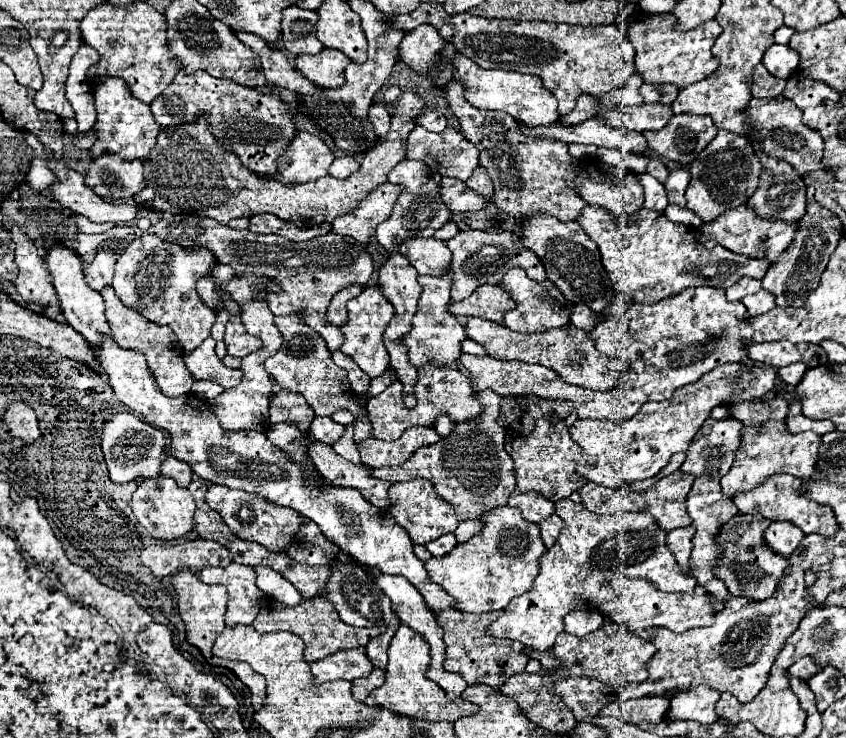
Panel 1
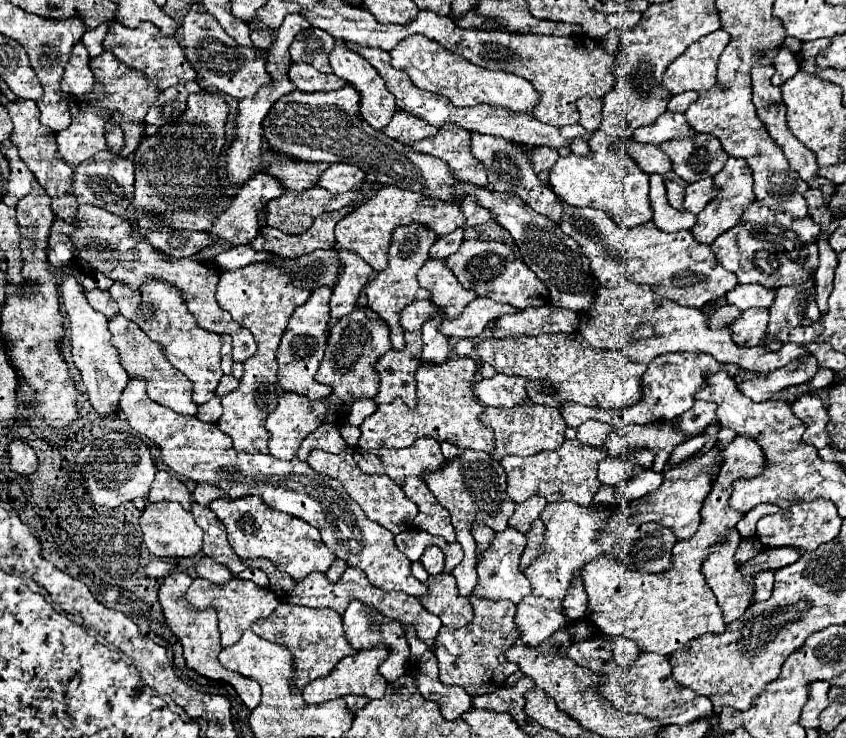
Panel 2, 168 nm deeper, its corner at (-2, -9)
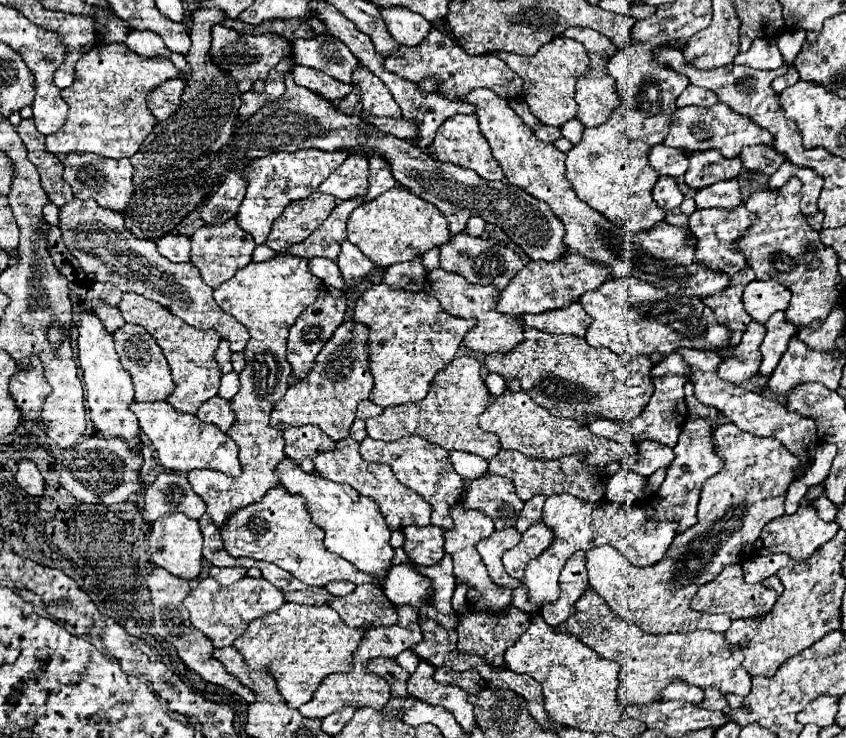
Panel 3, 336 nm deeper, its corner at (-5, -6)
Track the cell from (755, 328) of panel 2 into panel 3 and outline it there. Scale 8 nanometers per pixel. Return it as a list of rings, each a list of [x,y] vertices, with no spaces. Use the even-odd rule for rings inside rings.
[[[750,321],[748,329],[742,335],[740,345],[736,347],[736,355],[732,359],[724,359],[718,367],[718,375],[726,381],[732,383],[742,383],[748,381],[758,373],[760,367],[760,343],[766,335],[766,329],[758,321]]]

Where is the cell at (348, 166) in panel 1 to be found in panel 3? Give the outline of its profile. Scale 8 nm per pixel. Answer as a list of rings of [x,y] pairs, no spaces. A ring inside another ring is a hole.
[[[350,155],[338,169],[334,169],[318,191],[330,193],[336,199],[352,199],[364,195],[368,187],[368,159],[364,155]]]

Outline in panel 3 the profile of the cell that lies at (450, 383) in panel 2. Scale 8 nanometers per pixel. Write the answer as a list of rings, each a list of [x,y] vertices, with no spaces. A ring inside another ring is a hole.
[[[462,355],[448,363],[448,367],[432,379],[432,387],[422,401],[386,407],[378,417],[370,417],[366,421],[366,431],[368,437],[380,441],[398,441],[406,435],[420,435],[448,451],[468,451],[488,461],[500,451],[500,441],[496,439],[496,435],[482,431],[476,421],[476,417],[488,407],[488,403],[490,393],[482,379],[482,363],[472,355]]]

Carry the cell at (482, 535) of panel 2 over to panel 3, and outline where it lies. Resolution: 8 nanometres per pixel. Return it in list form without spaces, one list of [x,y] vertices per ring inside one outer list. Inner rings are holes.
[[[456,503],[450,509],[450,517],[454,519],[454,529],[444,533],[444,551],[452,555],[454,559],[454,575],[458,581],[466,581],[470,585],[468,591],[468,605],[474,611],[502,611],[508,607],[510,603],[510,589],[498,587],[496,583],[492,583],[492,579],[488,577],[488,571],[484,569],[484,563],[476,551],[476,545],[482,539],[488,539],[494,533],[494,523],[492,519],[488,519],[484,513],[480,511],[472,511],[472,509],[464,509],[460,503]]]

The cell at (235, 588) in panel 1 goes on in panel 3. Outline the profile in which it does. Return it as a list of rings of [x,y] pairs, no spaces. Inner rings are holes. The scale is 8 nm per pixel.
[[[208,577],[208,579],[202,579],[184,599],[184,607],[190,611],[192,627],[204,631],[204,635],[210,637],[216,647],[232,645],[244,633],[244,629],[252,619],[258,619],[264,613],[276,611],[284,603],[286,601],[282,591],[262,577],[260,579],[244,577],[230,587],[222,587]]]

